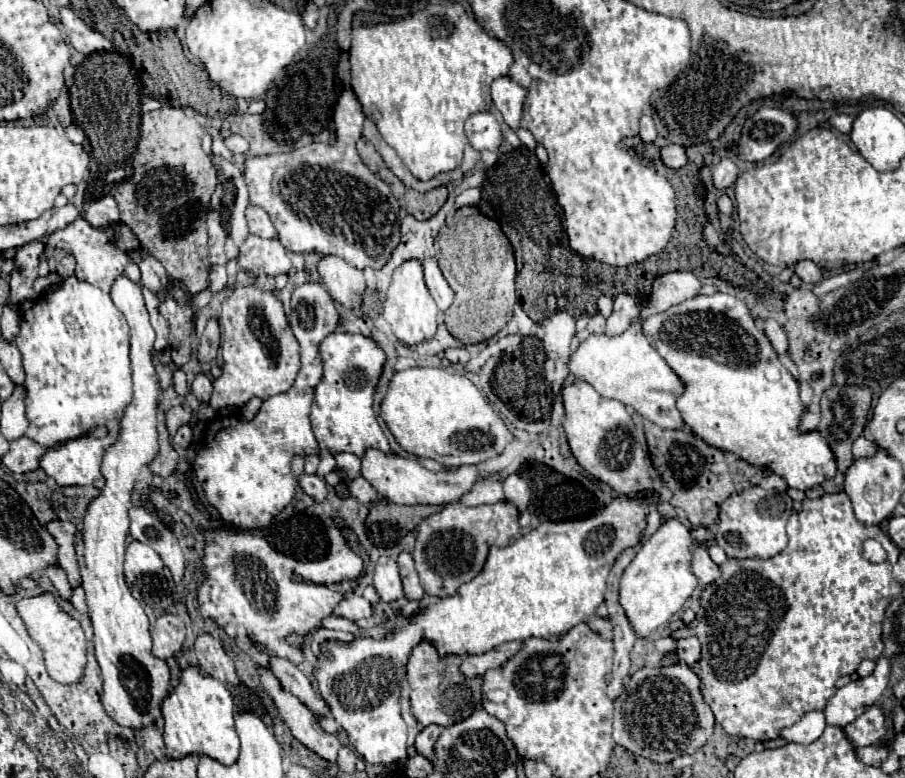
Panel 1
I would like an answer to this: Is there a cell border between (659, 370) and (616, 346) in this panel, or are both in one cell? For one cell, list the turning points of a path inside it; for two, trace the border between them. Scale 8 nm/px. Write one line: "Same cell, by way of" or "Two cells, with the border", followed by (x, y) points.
Same cell, by way of (636, 364)

